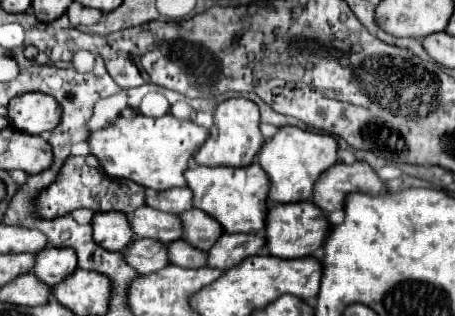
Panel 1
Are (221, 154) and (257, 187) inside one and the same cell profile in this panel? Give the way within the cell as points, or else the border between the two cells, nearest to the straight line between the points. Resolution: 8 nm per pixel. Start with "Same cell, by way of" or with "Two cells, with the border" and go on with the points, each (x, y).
Two cells, with the border (193, 163), (196, 165), (203, 166), (232, 166), (233, 168), (238, 168), (239, 166), (248, 166), (249, 164), (252, 164), (254, 161), (256, 161)

